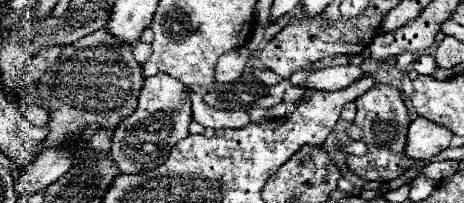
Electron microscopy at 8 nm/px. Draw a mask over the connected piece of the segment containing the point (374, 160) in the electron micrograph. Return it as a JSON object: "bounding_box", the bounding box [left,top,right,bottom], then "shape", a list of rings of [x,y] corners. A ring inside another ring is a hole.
{"bounding_box":[348,84,410,180],"shape":[[[374,84],[354,104],[356,104],[358,112],[352,122],[354,128],[348,128],[348,134],[354,140],[366,142],[368,154],[348,158],[348,166],[366,180],[394,180],[394,178],[398,178],[402,174],[402,170],[408,166],[408,160],[404,160],[404,140],[406,140],[408,124],[410,124],[408,110],[402,102],[400,90],[394,86],[388,86],[388,84]]]}

